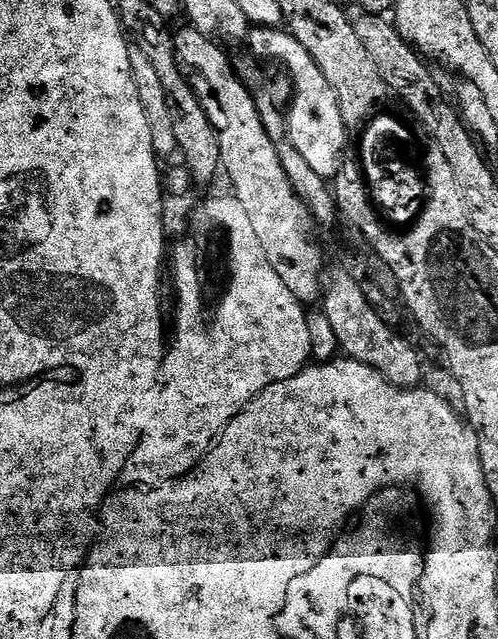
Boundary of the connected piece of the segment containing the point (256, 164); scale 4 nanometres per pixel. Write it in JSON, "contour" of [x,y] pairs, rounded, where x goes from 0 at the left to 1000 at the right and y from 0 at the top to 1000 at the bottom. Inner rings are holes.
{"contour":[[[369,39],[359,50],[353,47],[347,59],[355,102],[378,113],[394,111],[416,128],[448,178],[448,199],[444,192],[438,200],[444,268],[450,275],[456,272],[466,293],[462,297],[472,311],[484,315],[500,347],[508,351],[516,377],[524,377],[524,390],[532,390],[532,402],[540,415],[548,415],[548,427],[572,440],[572,452],[580,452],[580,459],[588,459],[588,465],[596,465],[602,474],[622,477],[631,468],[635,473],[645,462],[645,432],[653,416],[639,383],[624,376],[627,340],[564,261],[556,233],[540,218],[520,180],[514,150],[504,149],[502,139],[472,119],[438,66],[406,55],[382,39]]]}

